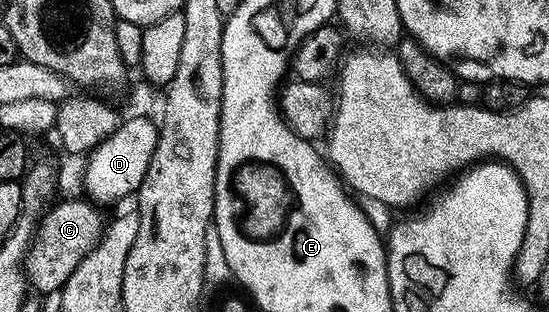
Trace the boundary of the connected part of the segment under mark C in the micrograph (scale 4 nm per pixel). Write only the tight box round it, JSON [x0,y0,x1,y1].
[24,198,106,295]

